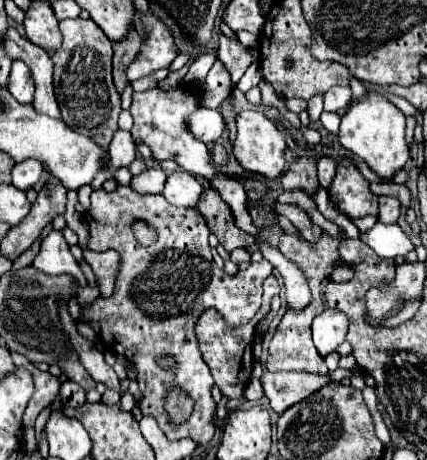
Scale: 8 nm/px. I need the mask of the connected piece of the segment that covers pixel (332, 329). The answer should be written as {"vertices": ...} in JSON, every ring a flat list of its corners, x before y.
{"vertices":[[326,308,312,322,312,338,320,356,334,352,346,338,346,316,332,308]]}

